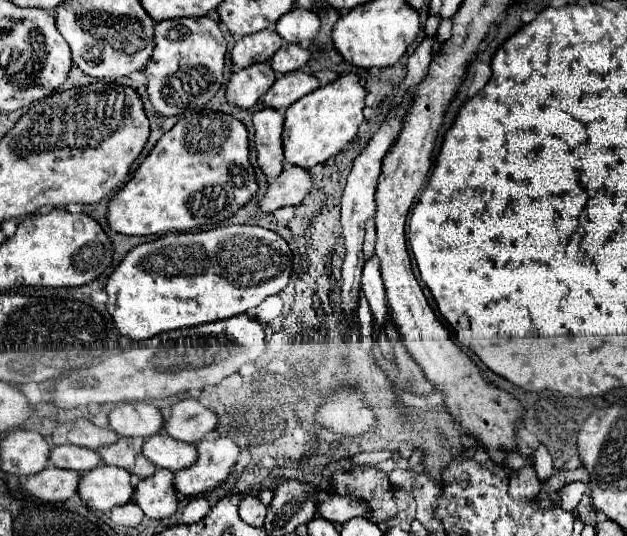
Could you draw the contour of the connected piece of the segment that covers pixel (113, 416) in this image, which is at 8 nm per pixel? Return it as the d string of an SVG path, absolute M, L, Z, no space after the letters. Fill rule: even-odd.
M122 402L110 414L110 428L120 436L150 438L164 430L164 416L160 408L148 402Z

